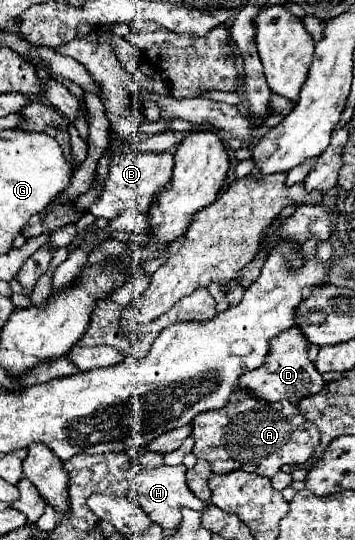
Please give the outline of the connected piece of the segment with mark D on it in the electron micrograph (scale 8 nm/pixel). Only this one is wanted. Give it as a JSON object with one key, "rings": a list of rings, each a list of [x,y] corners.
{"rings":[[[292,327],[290,331],[278,335],[278,339],[270,343],[270,355],[266,357],[266,363],[254,371],[244,373],[240,379],[240,387],[252,389],[256,397],[266,401],[286,399],[290,403],[300,403],[304,397],[318,393],[324,387],[324,379],[308,361],[308,339],[300,331],[300,327]]]}

